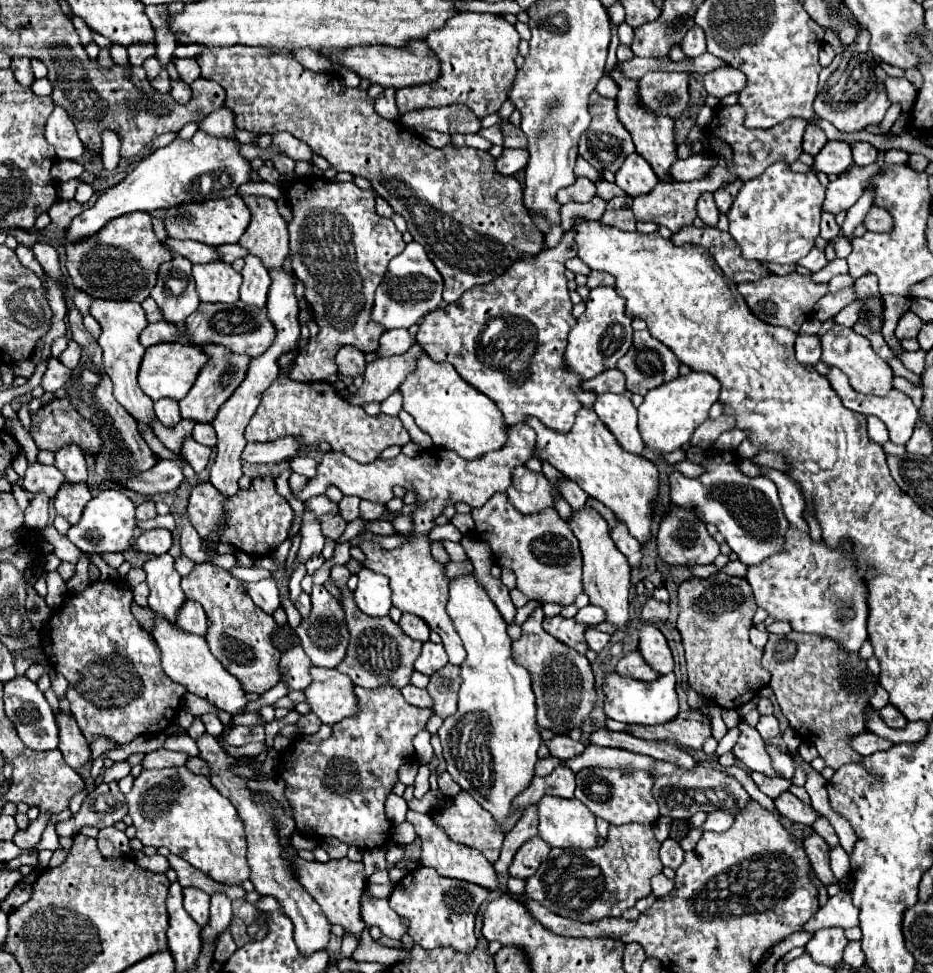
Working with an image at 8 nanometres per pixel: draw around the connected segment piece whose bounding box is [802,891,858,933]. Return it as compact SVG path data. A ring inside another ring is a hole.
M848 891L838 893L834 897L828 897L828 903L818 909L818 913L804 923L802 931L816 931L824 927L842 927L850 929L858 925L858 909L852 905L852 897Z

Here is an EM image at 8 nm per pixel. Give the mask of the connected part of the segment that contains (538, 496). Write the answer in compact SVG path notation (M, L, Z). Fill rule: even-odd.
M544 475L538 477L538 485L532 493L526 493L518 487L508 487L508 499L510 503L522 513L522 515L534 515L534 513L540 513L548 507L554 507L556 505L556 497L562 497L560 489L556 483L548 481Z

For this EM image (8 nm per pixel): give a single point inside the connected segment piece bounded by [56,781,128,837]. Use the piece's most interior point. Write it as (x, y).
(105, 805)

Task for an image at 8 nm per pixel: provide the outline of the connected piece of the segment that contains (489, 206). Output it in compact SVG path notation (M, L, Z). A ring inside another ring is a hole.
M230 45L230 47L212 47L212 49L206 49L202 51L198 57L196 57L200 69L202 69L202 75L204 79L212 79L216 83L220 83L224 89L226 89L226 107L236 115L236 125L238 129L246 129L246 131L256 131L256 133L268 133L268 135L274 135L278 131L286 131L290 135L294 135L296 139L304 141L314 153L322 155L336 171L348 171L352 175L360 175L360 177L366 177L374 191L384 197L394 213L400 213L406 223L408 223L408 231L412 233L412 237L424 245L428 249L428 257L432 259L432 263L436 265L436 269L442 273L444 277L444 301L446 303L454 303L460 299L460 295L468 289L472 289L474 285L480 285L480 283L488 283L492 281L494 277L502 275L510 265L512 261L516 261L516 257L520 257L520 253L530 253L530 255L536 255L542 251L542 245L544 245L544 235L542 233L536 233L534 225L532 225L532 219L528 215L528 209L524 207L524 201L522 201L522 187L520 183L514 179L514 177L504 177L500 173L496 173L494 169L494 157L488 153L488 151L480 151L480 149L472 149L472 147L464 147L464 149L456 149L452 145L446 145L442 149L436 149L436 147L430 147L422 137L418 137L418 133L412 133L410 129L404 129L400 123L396 121L388 121L384 117L380 117L376 111L374 111L374 101L366 95L366 91L360 91L360 89L348 89L344 87L338 78L334 74L330 73L314 73L304 69L300 63L296 63L292 59L292 55L288 51L282 51L282 53L272 53L268 55L266 49L262 47L246 47L246 45Z

